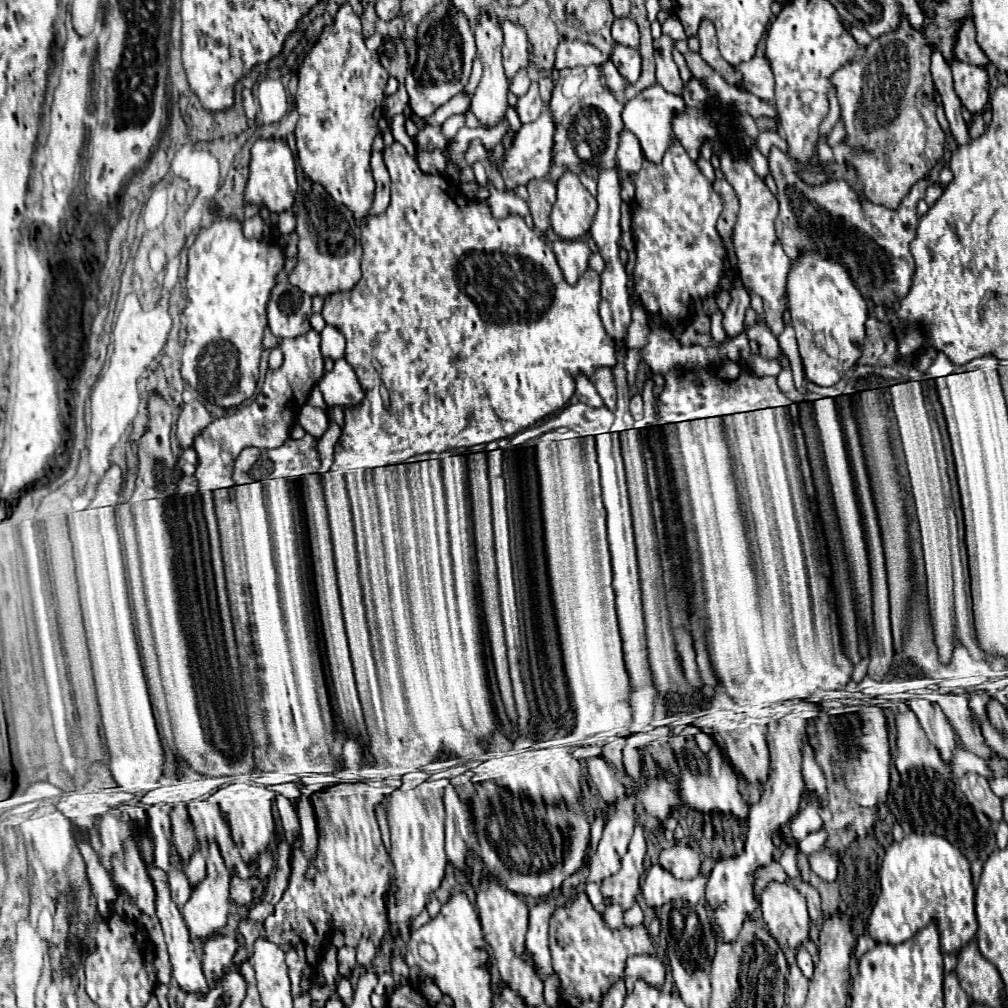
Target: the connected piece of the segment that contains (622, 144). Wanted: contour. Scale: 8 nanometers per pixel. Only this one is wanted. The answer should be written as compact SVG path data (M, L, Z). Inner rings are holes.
M625 128L619 134L619 150L617 150L617 168L627 174L637 174L643 164L643 152L639 140Z

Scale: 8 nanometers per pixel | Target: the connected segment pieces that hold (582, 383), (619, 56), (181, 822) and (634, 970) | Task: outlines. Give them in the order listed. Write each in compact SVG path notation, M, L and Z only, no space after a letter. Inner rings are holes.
M579 376L577 378L577 392L575 392L575 398L579 398L579 402L591 406L591 408L603 408L603 400L601 396L597 394L593 382L587 378L587 376Z
M617 44L613 48L613 52L611 52L611 62L615 64L615 68L629 82L635 82L639 78L639 74L641 74L641 54L639 54L639 50Z
M185 802L177 804L171 810L171 826L173 826L173 846L175 846L177 854L183 858L183 866L185 866L197 846L197 836L193 830L193 822L187 814Z
M649 954L649 956L631 956L627 960L627 968L625 968L625 984L627 984L627 992L633 990L635 982L643 978L647 982L651 982L653 986L661 986L665 980L665 964L659 958L659 954Z

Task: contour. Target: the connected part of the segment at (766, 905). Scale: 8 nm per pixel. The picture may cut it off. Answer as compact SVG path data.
M769 882L761 894L763 920L781 948L799 948L809 940L805 898L789 884Z

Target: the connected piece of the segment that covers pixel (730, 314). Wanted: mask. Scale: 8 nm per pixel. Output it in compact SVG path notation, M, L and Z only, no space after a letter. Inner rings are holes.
M737 280L737 286L731 290L731 304L723 314L723 328L727 338L735 338L737 334L743 332L743 318L745 318L745 310L749 306L749 296L741 286L741 280Z

